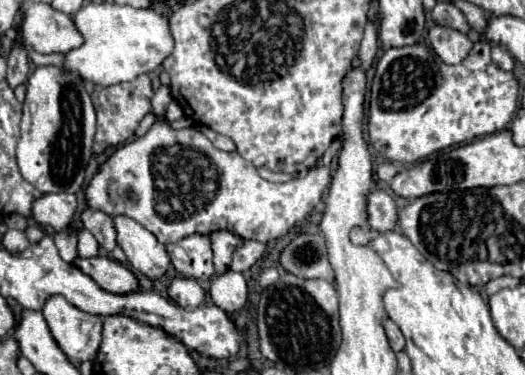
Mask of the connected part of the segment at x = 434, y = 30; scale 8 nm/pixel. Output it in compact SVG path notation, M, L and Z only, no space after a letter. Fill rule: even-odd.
M432 26L428 38L434 52L446 64L460 64L472 48L472 40L464 32L458 32L448 26Z

